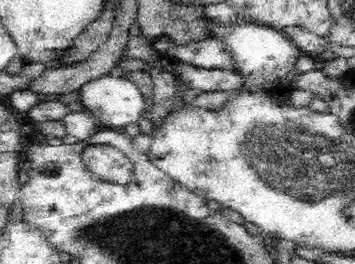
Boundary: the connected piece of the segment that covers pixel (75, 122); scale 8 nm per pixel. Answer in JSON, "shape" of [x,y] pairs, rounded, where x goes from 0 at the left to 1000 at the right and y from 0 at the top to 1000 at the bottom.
{"shape":[[[304,277],[237,311],[217,345],[225,360],[225,390],[237,398],[239,417],[192,420],[172,451],[186,492],[177,530],[192,549],[254,527],[273,504],[279,470],[301,489],[341,492],[352,473],[383,462],[408,420],[411,390],[383,330],[349,295],[310,288]]]}

